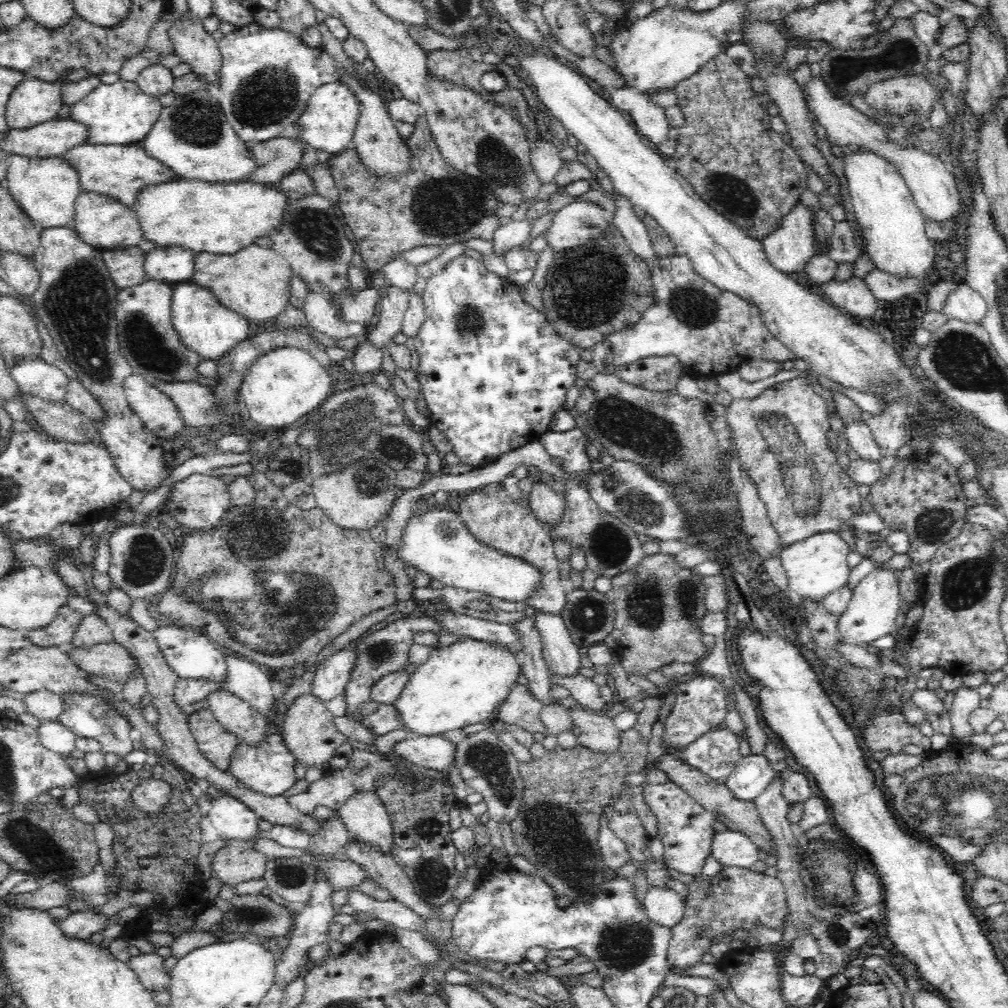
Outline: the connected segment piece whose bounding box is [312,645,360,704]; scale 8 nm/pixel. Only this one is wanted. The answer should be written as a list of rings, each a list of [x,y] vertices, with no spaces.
[[[358,645],[336,651],[319,663],[312,680],[312,695],[328,704],[333,698],[342,695],[350,682],[351,670],[360,656]]]

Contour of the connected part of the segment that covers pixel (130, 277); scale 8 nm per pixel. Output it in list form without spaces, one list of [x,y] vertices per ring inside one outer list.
[[[138,246],[126,250],[105,250],[103,260],[118,290],[128,289],[146,282],[144,271],[146,254]]]

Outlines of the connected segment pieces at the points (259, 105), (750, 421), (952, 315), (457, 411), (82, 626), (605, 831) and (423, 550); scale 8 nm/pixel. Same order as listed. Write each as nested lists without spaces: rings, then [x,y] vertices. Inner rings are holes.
[[[254,21],[225,34],[218,41],[218,46],[222,63],[220,80],[222,86],[220,90],[214,90],[213,94],[234,127],[238,140],[245,143],[250,140],[267,141],[292,131],[295,127],[295,120],[308,103],[310,94],[319,86],[336,82],[340,78],[338,65],[326,49],[311,48],[300,37],[280,27],[266,28]]]
[[[804,377],[774,384],[771,388],[764,390],[762,396],[756,398],[756,400],[733,400],[732,404],[728,406],[726,418],[728,418],[728,424],[730,424],[732,432],[734,432],[734,434],[732,434],[732,436],[734,436],[734,458],[735,450],[738,450],[738,458],[740,458],[740,462],[742,462],[742,470],[748,474],[748,479],[750,479],[757,489],[756,492],[758,492],[759,500],[761,500],[767,508],[767,516],[780,536],[779,546],[781,546],[781,548],[786,548],[798,541],[804,541],[805,538],[813,537],[814,534],[840,532],[840,526],[842,526],[844,522],[848,522],[848,520],[854,518],[856,514],[860,514],[861,494],[858,493],[858,486],[850,479],[847,471],[841,470],[837,455],[830,450],[830,444],[828,444],[826,440],[826,432],[831,428],[824,399],[813,391],[808,382],[804,380]]]
[[[966,284],[958,285],[945,301],[941,310],[950,319],[966,323],[980,323],[987,313],[986,301],[973,288]]]
[[[465,255],[456,256],[443,270],[432,276],[421,294],[425,308],[424,320],[420,331],[414,337],[414,351],[419,354],[418,379],[431,414],[428,418],[432,420],[430,424],[439,428],[445,437],[452,442],[452,446],[454,446],[452,452],[456,452],[456,456],[460,459],[459,464],[470,464],[472,468],[482,468],[488,462],[494,462],[499,456],[511,450],[516,450],[528,442],[538,441],[545,432],[550,431],[550,422],[552,422],[554,414],[563,408],[567,390],[574,386],[578,380],[576,366],[581,360],[580,350],[559,336],[553,330],[550,322],[546,320],[546,315],[525,302],[520,294],[521,288],[511,283],[506,277],[500,278],[498,274],[485,268],[483,262]]]
[[[96,613],[83,615],[79,620],[78,630],[73,634],[71,646],[94,646],[95,643],[108,643],[113,640],[110,625]]]
[[[603,813],[599,819],[599,836],[597,837],[598,845],[602,849],[601,858],[605,866],[611,867],[612,870],[618,870],[618,867],[631,860],[631,854],[627,850],[624,842],[614,834],[609,828],[609,819]]]
[[[431,505],[427,513],[417,516],[412,513],[399,530],[399,535],[402,548],[398,554],[404,564],[412,564],[444,586],[484,592],[510,602],[522,602],[534,594],[542,582],[538,569],[530,563],[478,541],[466,528],[458,512],[434,509]]]

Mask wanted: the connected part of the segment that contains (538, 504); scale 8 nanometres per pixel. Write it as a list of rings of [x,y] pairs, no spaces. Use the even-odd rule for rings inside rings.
[[[539,480],[534,482],[528,501],[536,518],[541,522],[555,523],[563,510],[562,495]]]

